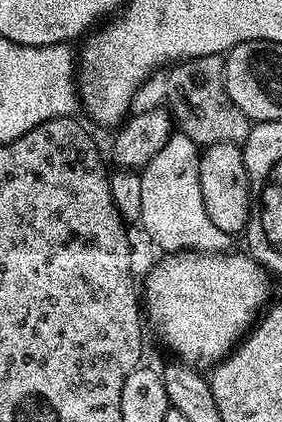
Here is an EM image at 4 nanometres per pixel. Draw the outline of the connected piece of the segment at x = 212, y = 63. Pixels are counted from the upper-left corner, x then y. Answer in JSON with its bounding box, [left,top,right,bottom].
[166,55,253,146]

